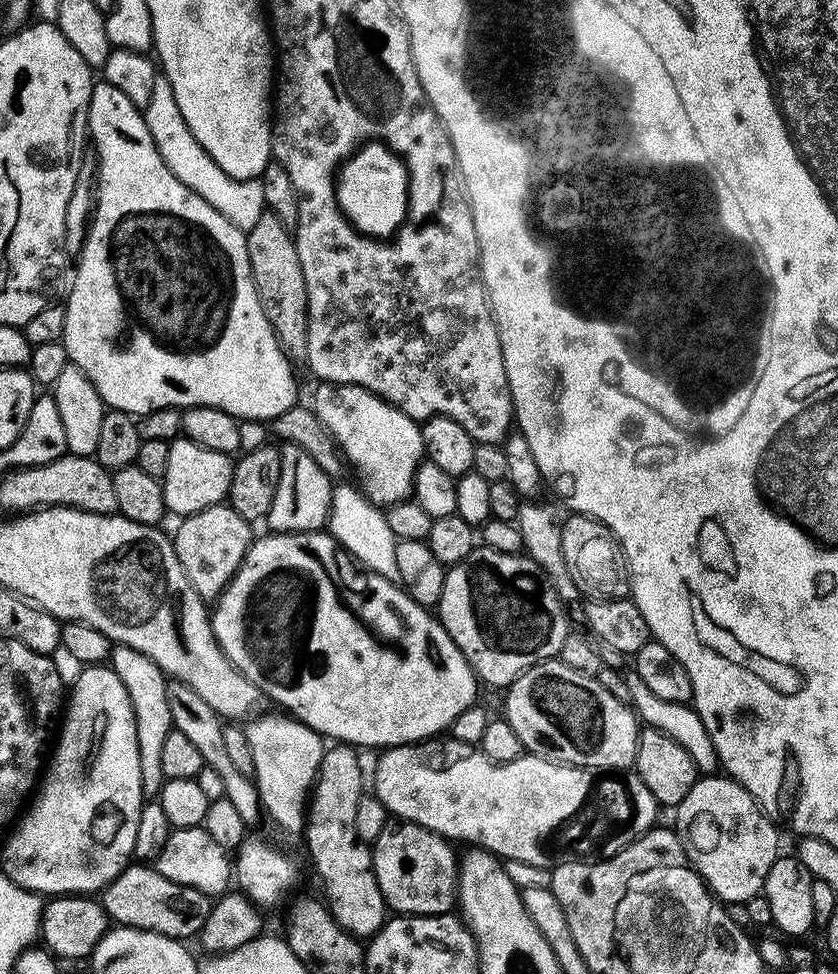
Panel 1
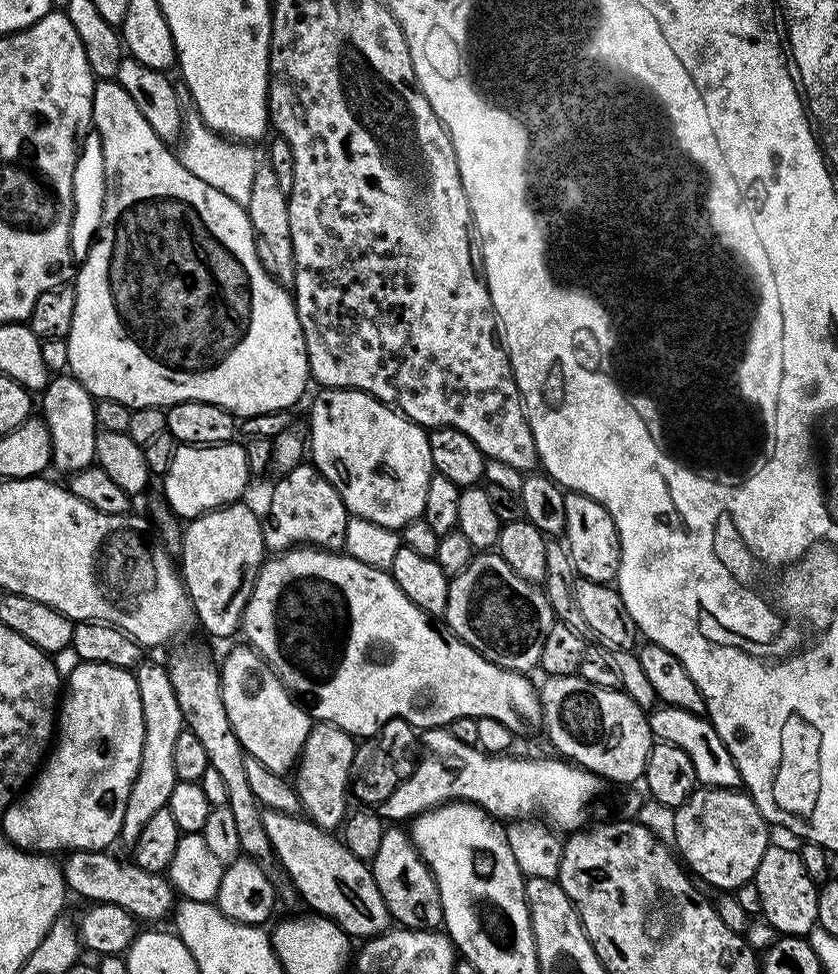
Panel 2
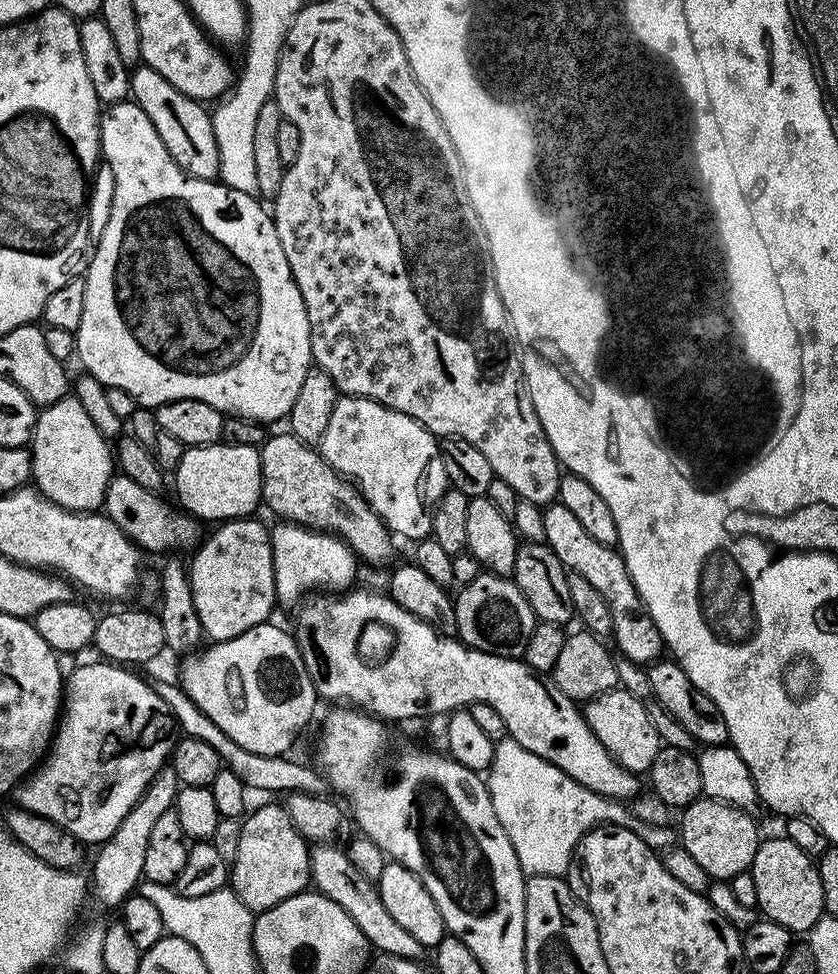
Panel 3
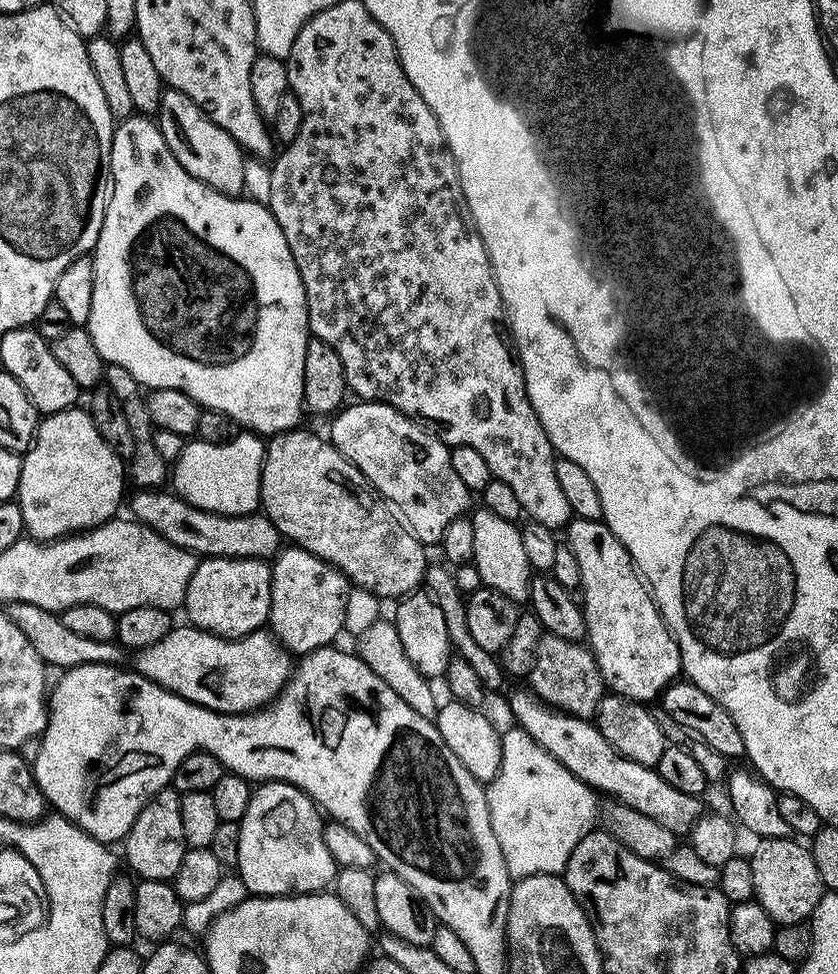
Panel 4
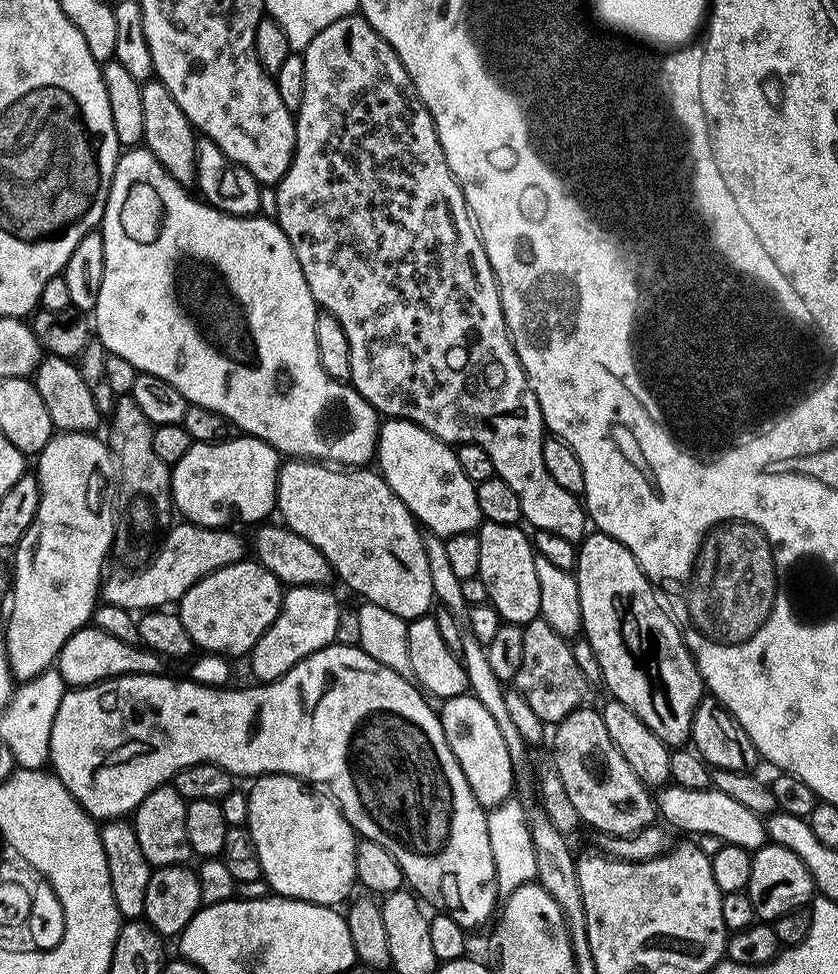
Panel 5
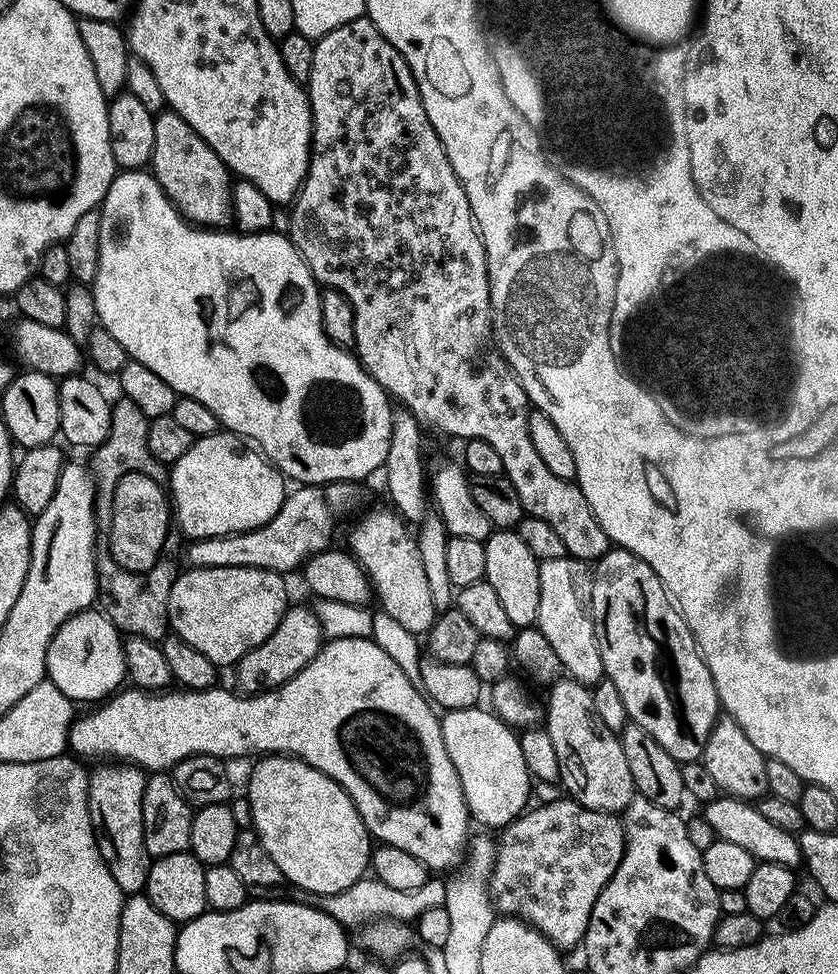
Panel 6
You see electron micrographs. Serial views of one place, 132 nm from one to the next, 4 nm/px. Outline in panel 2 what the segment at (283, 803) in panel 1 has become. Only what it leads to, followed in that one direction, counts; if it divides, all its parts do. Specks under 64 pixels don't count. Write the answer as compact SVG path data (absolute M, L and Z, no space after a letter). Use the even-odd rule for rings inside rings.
M243 647L234 649L225 658L224 664L219 665L222 702L226 702L230 726L234 734L238 734L238 742L247 755L258 758L258 762L270 770L281 774L291 773L300 759L313 721L303 707L300 709L295 704L297 701L293 693L284 687L255 648Z

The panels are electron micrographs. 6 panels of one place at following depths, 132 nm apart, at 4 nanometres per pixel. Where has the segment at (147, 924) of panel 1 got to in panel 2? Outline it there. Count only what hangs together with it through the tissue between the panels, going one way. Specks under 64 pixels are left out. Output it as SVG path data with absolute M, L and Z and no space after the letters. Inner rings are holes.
M94 850L69 851L62 860L62 871L64 873L64 887L69 893L72 892L84 902L95 902L97 904L113 904L122 906L137 921L164 920L173 915L178 903L178 893L172 886L172 881L167 875L150 870L142 870L135 862L128 864L119 860L108 850L95 852Z

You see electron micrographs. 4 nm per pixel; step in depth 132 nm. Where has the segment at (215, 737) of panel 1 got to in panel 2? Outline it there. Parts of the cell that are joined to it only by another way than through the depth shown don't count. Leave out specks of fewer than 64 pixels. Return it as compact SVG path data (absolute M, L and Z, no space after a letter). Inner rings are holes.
M262 811L262 826L266 826L266 838L270 838L275 859L280 859L286 875L292 879L296 892L309 904L311 911L318 916L326 916L334 921L349 937L371 938L388 931L390 917L386 902L382 902L382 894L378 894L378 886L372 877L372 869L365 861L358 859L339 839L336 840L331 831L319 828L303 815L291 816L285 812Z

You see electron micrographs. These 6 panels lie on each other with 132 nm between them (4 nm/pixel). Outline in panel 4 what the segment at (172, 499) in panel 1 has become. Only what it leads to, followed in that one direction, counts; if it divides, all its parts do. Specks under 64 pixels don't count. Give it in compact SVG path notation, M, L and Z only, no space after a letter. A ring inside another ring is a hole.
M241 434L225 444L207 444L199 438L193 439L185 443L182 454L175 460L171 483L176 483L175 491L182 499L207 512L241 516L257 511L265 447L265 441L256 434Z

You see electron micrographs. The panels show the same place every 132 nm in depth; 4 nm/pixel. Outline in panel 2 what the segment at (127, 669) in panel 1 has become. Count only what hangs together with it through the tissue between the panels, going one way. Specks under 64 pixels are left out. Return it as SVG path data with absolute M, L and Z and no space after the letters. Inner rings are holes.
M141 662L134 669L138 698L142 698L142 718L144 719L144 737L142 738L142 758L138 762L138 774L134 786L130 786L130 798L126 798L126 814L122 814L120 840L135 845L142 834L142 826L150 822L158 810L167 808L170 794L178 783L174 774L174 746L178 743L178 734L186 731L182 710L178 710L178 698L174 686L170 686L167 667L163 663L147 664Z

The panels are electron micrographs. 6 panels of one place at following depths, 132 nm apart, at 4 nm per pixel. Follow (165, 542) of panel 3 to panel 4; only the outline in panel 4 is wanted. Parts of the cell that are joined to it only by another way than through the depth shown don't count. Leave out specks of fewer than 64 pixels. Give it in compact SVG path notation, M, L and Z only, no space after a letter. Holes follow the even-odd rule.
M136 490L132 496L131 515L145 528L152 528L174 546L190 550L200 558L229 556L239 560L271 561L282 547L278 529L259 511L241 516L227 516L196 508L179 494L164 490Z

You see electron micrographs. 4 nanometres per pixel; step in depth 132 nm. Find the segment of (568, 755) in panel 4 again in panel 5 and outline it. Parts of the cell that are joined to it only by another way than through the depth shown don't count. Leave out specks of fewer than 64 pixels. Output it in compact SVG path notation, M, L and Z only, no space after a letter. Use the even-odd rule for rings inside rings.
M669 783L655 793L654 799L659 819L664 819L665 825L673 824L680 832L693 832L693 837L714 834L714 838L724 841L725 844L742 846L749 850L769 843L768 826L761 816L754 814L754 810L749 810L747 806L731 800L717 788L709 786L702 790L686 790L682 786Z

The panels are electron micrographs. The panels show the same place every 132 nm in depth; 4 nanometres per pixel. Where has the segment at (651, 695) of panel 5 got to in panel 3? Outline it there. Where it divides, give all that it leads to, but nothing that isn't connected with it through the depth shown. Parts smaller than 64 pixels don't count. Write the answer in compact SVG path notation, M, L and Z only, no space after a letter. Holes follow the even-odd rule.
M553 502L544 508L544 521L546 538L543 543L547 544L550 550L554 550L554 554L558 554L558 558L569 572L576 572L582 578L586 578L586 582L590 582L590 586L594 586L594 590L598 590L598 594L606 602L612 615L610 636L611 639L616 639L616 644L620 647L619 655L625 660L632 661L633 664L645 666L661 659L660 631L644 611L644 604L640 601L638 590L619 551L609 544L590 538L590 534L586 534L578 518L574 518L574 514L570 514L570 510L566 510L566 506L562 506L559 502Z

